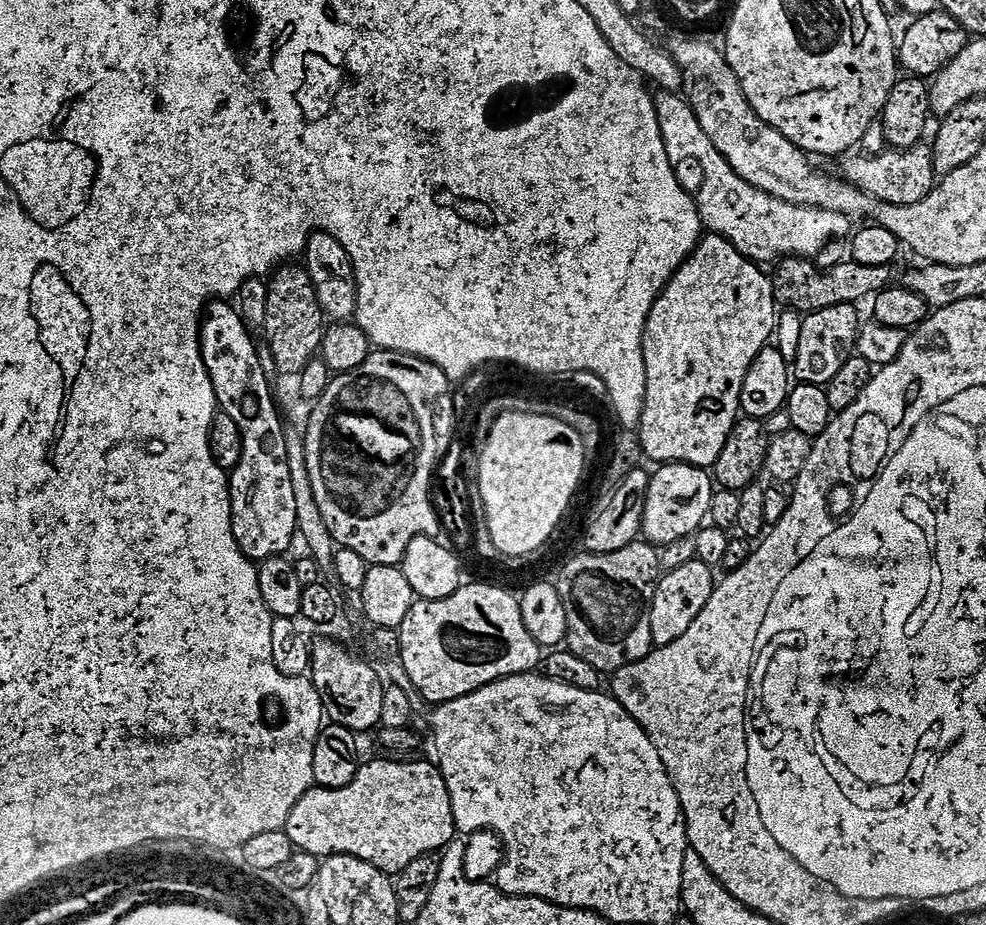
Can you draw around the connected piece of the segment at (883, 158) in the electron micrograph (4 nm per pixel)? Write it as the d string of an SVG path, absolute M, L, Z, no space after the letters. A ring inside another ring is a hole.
M921 142L915 146L896 146L888 151L892 152L880 152L877 156L845 155L843 179L888 203L910 206L922 202L938 183L933 149Z

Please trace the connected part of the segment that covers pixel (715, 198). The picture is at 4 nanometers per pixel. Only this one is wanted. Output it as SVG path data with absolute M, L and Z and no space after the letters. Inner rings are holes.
M724 156L715 159L716 165L707 169L705 181L694 196L700 218L709 233L725 236L748 259L779 262L785 258L816 258L828 244L853 231L853 221L844 214L782 201L744 181L728 167Z

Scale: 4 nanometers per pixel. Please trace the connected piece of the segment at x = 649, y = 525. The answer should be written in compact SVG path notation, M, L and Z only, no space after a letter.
M668 462L661 465L657 473L651 475L651 484L647 488L646 508L643 510L643 526L641 533L644 538L664 547L680 537L695 535L707 521L716 491L713 475L704 468L694 467L692 464L677 464Z

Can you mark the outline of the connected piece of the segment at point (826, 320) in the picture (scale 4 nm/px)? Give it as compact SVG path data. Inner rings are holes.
M835 304L829 308L820 308L803 317L802 338L798 345L794 363L794 376L797 381L806 384L826 386L846 366L846 362L857 351L862 319L856 313L856 304Z

